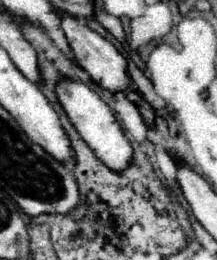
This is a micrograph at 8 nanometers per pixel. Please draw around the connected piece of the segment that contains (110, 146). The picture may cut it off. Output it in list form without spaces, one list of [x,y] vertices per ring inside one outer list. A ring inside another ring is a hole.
[[[60,79],[58,87],[56,87],[58,99],[64,107],[64,111],[68,113],[70,123],[76,127],[76,131],[80,133],[80,137],[86,141],[86,145],[96,153],[96,157],[112,171],[120,173],[124,169],[128,169],[130,161],[132,161],[132,145],[128,141],[128,137],[124,135],[120,123],[116,121],[114,113],[110,111],[110,107],[84,83],[80,81],[72,81],[72,79]]]

